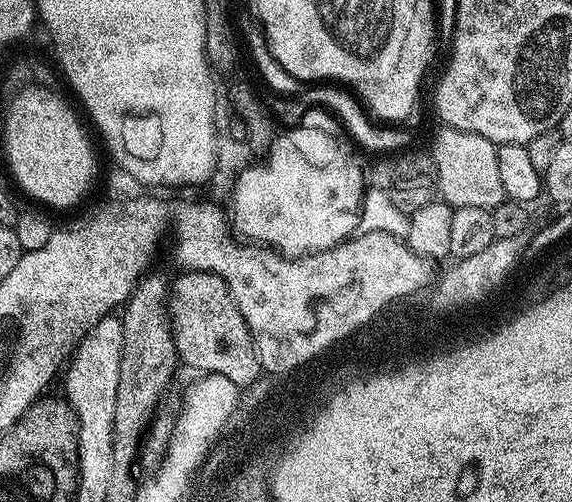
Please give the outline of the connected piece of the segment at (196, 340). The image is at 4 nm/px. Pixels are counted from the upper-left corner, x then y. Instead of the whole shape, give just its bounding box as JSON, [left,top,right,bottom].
[173,270,261,388]

